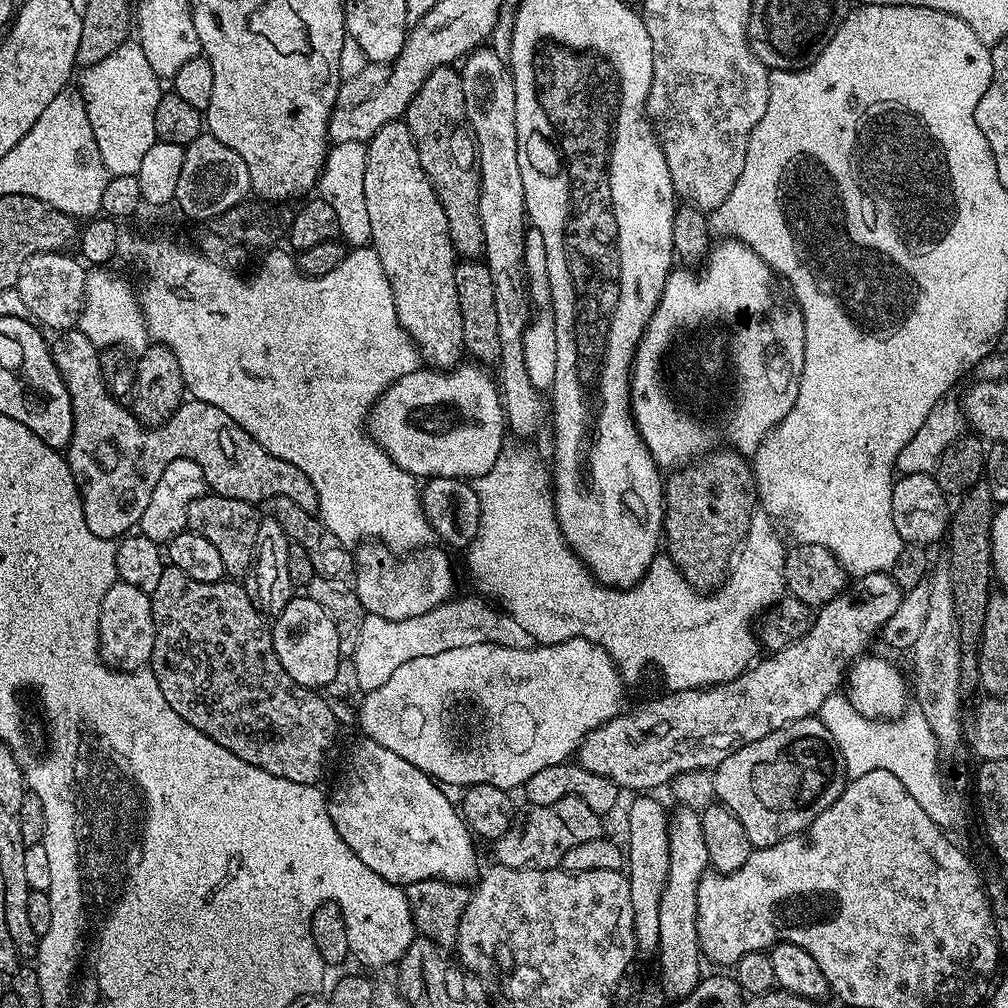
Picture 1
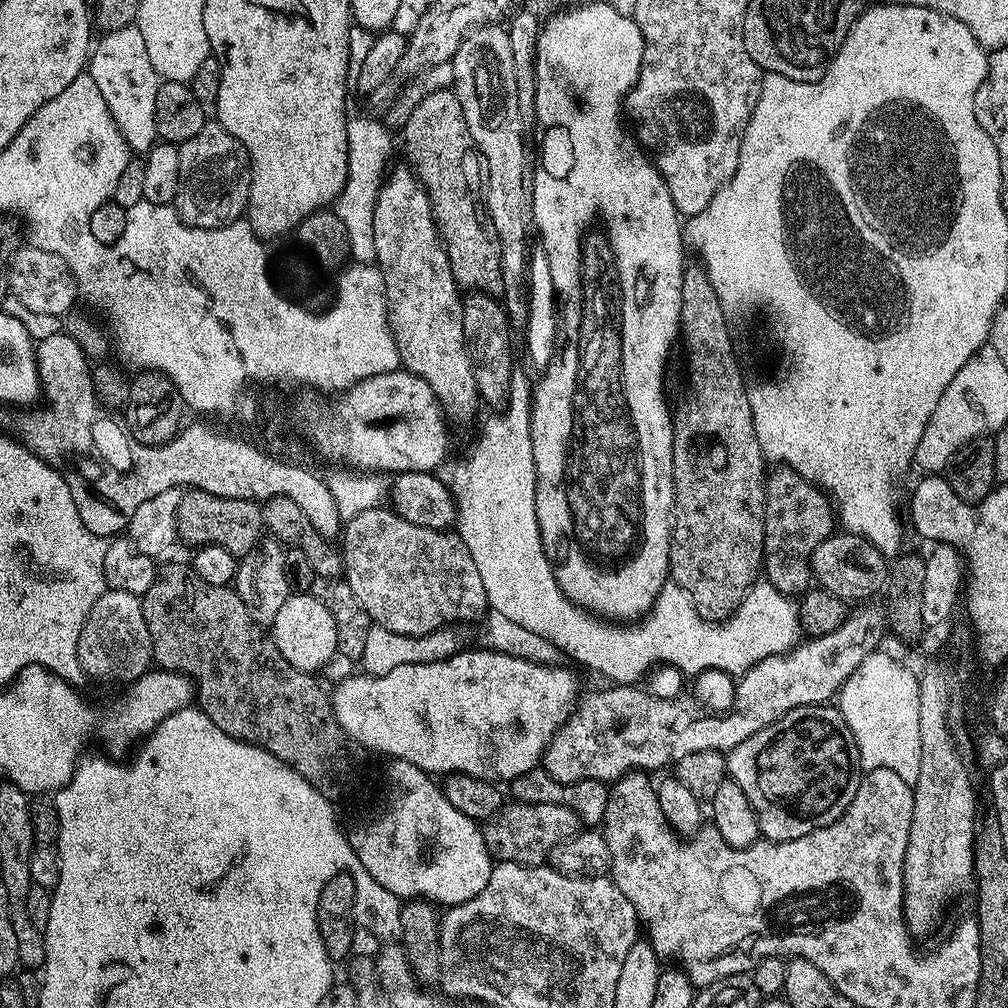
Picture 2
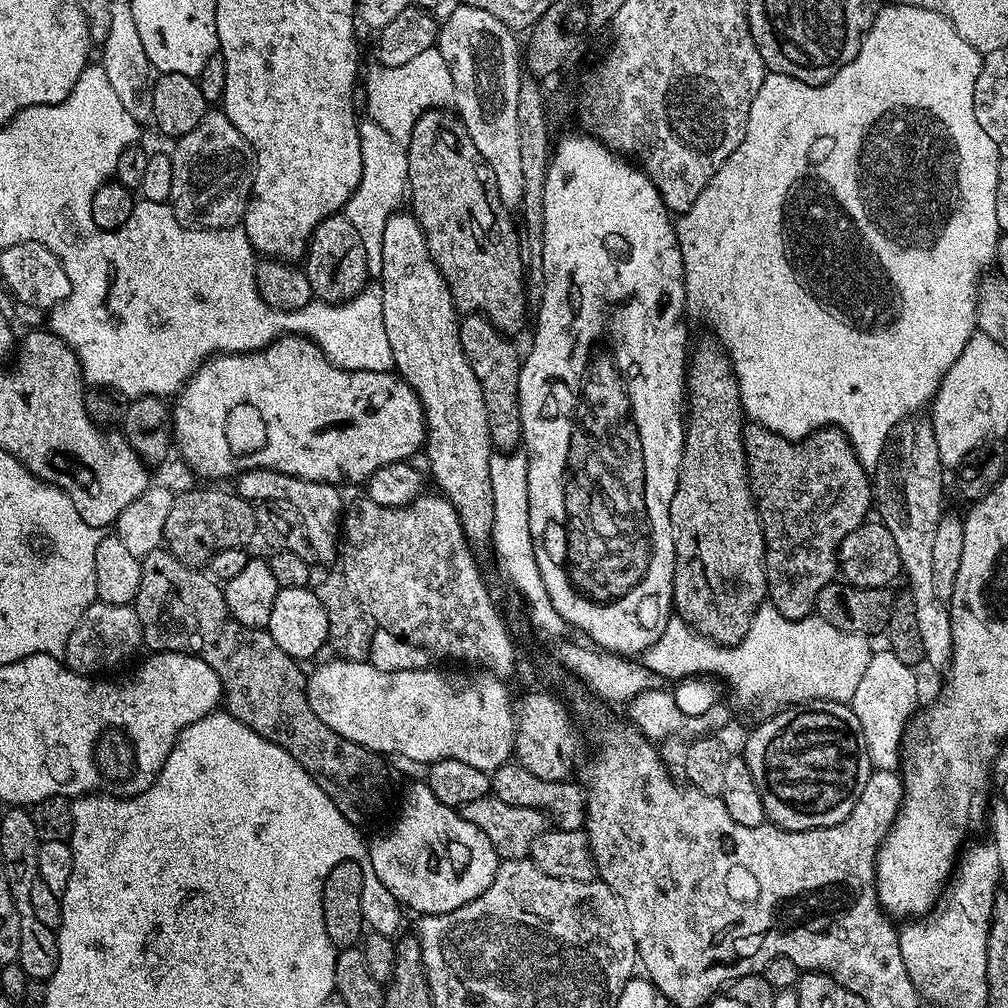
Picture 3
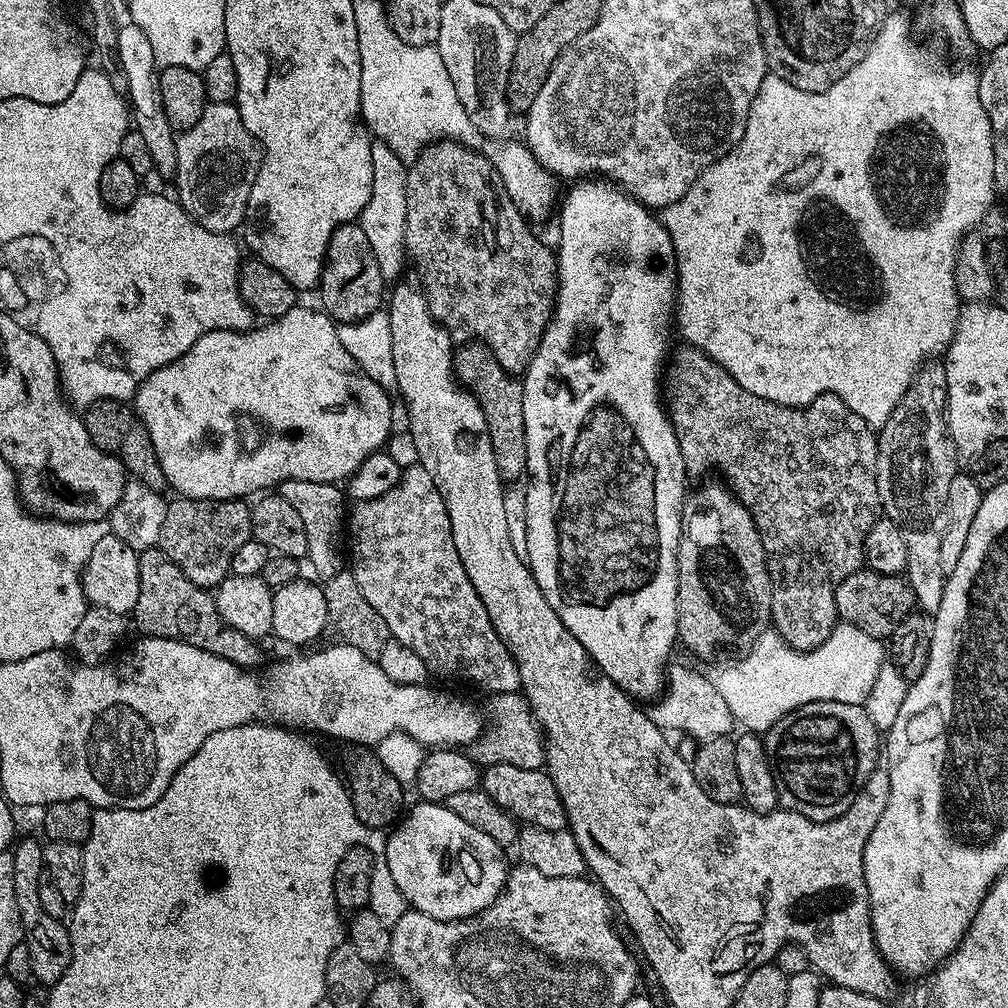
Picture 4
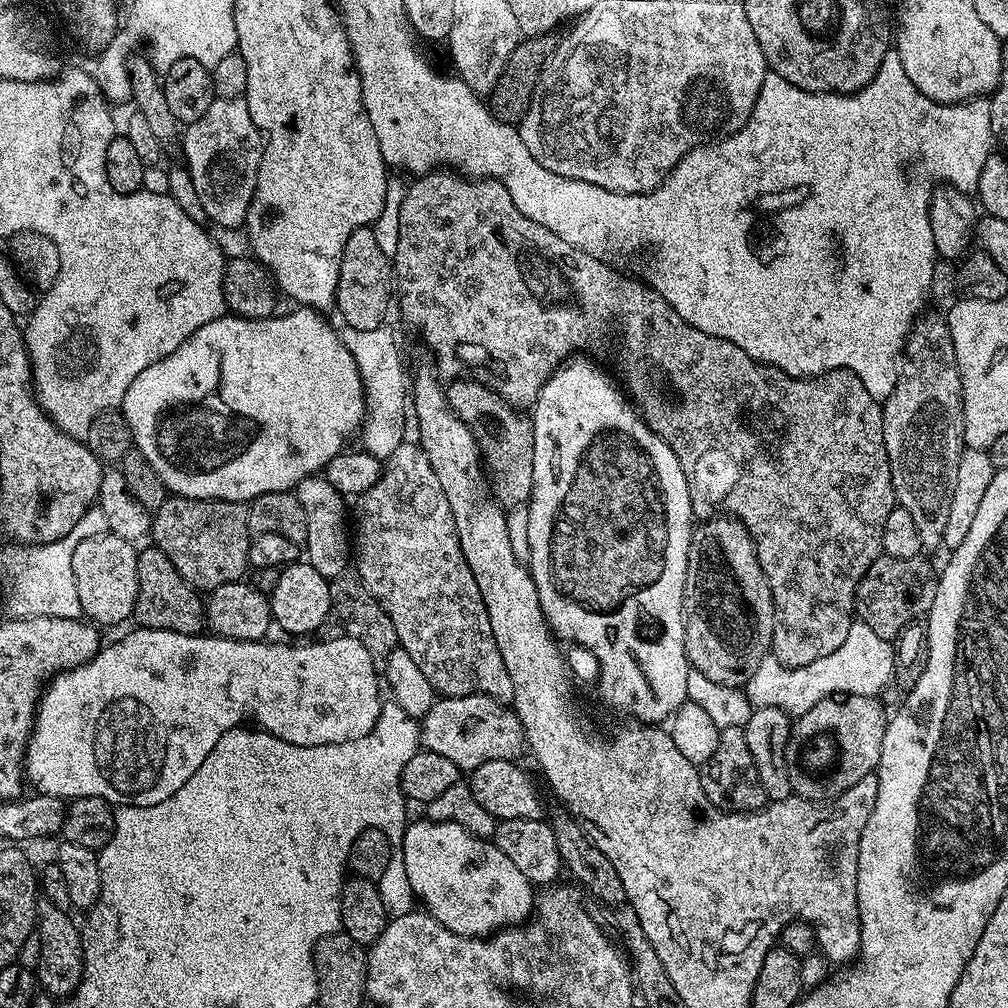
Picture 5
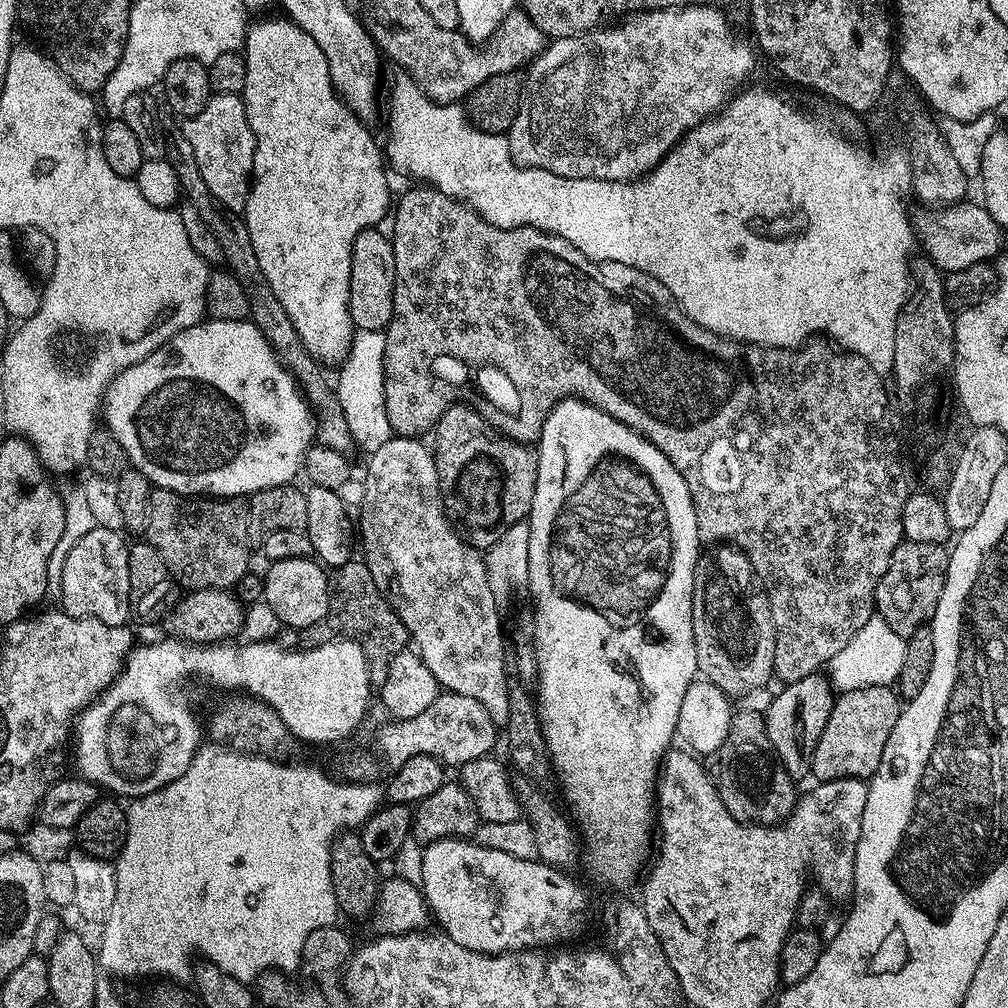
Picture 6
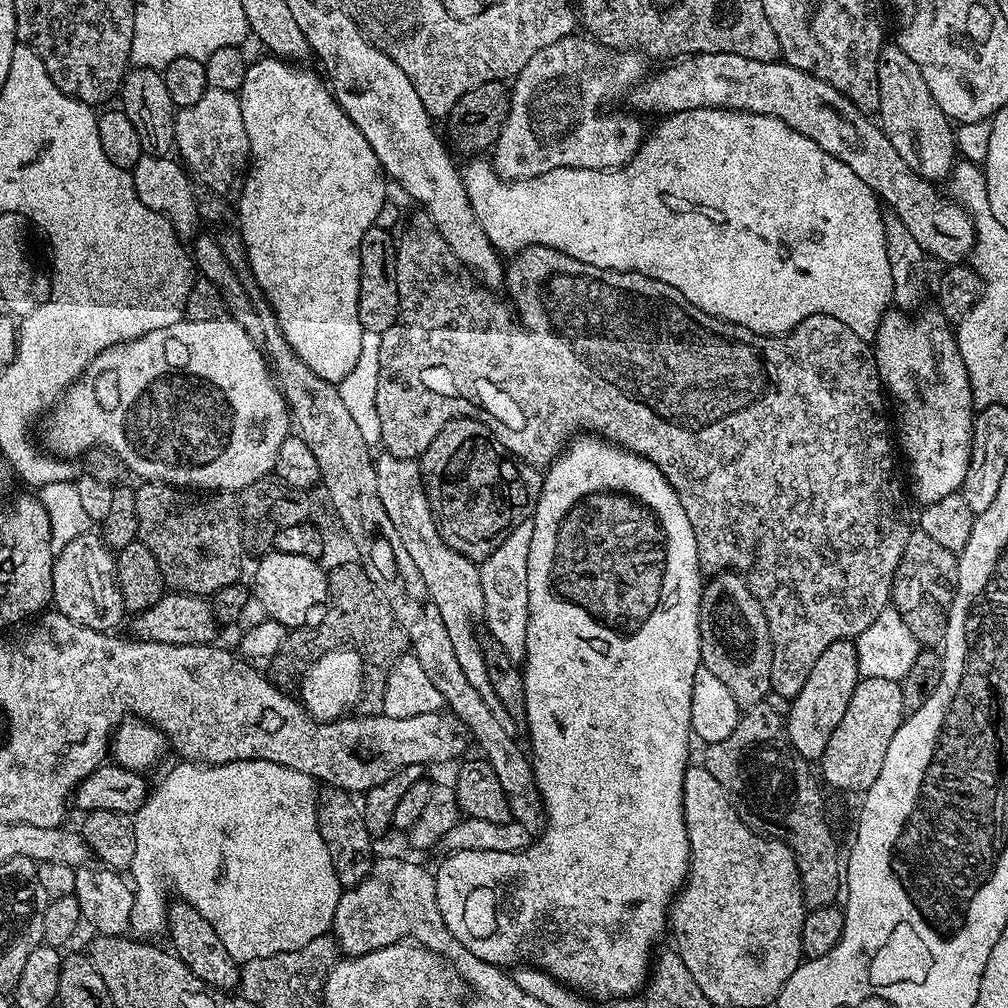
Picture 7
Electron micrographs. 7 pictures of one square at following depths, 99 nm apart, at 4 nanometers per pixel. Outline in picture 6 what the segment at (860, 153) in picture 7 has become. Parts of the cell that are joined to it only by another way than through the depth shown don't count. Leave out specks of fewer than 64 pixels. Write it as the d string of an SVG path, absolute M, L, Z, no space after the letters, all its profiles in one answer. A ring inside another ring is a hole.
M968 203L949 204L925 211L928 213L920 221L915 221L919 247L920 244L924 247L923 255L931 260L941 273L966 270L966 266L995 261L1005 247L1005 233L1000 224L994 222L983 203Z

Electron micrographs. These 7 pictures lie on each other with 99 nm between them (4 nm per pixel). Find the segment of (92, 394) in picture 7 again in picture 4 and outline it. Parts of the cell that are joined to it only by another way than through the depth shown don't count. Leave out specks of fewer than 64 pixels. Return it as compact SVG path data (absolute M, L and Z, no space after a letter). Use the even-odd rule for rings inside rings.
M319 307L291 308L285 316L278 316L264 322L264 325L253 326L242 332L230 330L213 330L202 334L186 354L182 354L174 362L154 370L154 374L140 383L134 397L134 412L139 423L150 434L150 442L154 444L154 454L158 454L158 462L162 462L162 474L166 474L169 485L177 488L181 497L189 500L238 500L248 498L251 492L263 493L275 489L287 480L305 480L306 482L326 482L339 485L347 481L370 458L370 454L381 451L392 432L392 400L389 389L374 382L371 372L365 372L358 366L354 358L342 346L340 333L331 316Z

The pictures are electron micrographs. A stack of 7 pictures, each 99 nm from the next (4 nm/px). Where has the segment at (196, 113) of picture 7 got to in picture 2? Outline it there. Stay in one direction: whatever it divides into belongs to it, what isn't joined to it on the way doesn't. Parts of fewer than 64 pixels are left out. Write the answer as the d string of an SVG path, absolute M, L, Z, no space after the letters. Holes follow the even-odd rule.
M205 122L202 130L179 145L178 190L174 201L183 224L192 228L221 228L245 215L252 181L248 151L219 122Z

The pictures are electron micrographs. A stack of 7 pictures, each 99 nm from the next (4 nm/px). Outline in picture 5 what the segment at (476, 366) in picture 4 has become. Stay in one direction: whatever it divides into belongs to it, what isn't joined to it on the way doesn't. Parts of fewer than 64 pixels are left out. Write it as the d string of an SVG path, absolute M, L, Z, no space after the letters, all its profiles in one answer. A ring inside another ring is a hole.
M476 378L453 379L451 383L447 385L446 388L446 395L448 398L448 408L450 410L454 410L454 414L456 415L456 417L459 418L459 420L461 420L462 422L466 422L470 426L476 426L476 423L478 423L479 420L483 418L483 416L492 416L492 432L486 433L485 436L481 435L478 440L480 446L480 455L482 457L482 464L483 467L487 469L487 471L490 473L490 491L493 497L495 497L495 499L499 501L499 503L503 505L505 509L511 510L513 508L519 508L521 506L527 505L528 501L531 500L532 498L532 479L534 478L534 430L532 429L532 421L531 419L529 419L527 415L521 414L515 408L511 408L510 405L508 405L508 403L505 402L504 399L502 399L502 397L500 397L500 395L496 393L495 390L487 383L481 382L481 384L479 384L479 382L476 380L479 379Z

